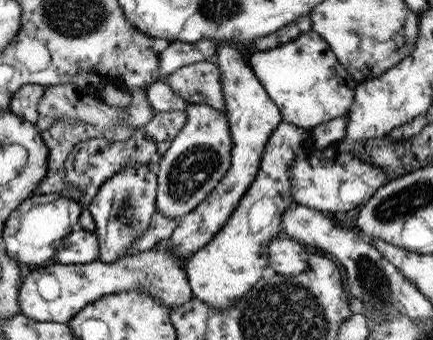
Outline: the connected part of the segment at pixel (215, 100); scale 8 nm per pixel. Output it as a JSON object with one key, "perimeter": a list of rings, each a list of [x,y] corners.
{"perimeter":[[[213,58],[179,67],[165,77],[164,83],[180,95],[188,106],[204,104],[223,111],[220,72]]]}

